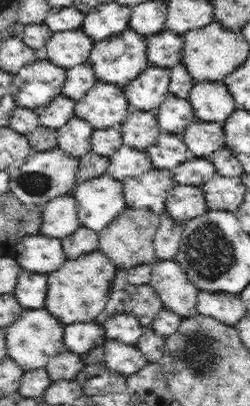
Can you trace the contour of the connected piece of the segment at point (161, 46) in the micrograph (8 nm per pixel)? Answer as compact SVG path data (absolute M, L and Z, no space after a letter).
M164 28L157 34L145 37L149 64L171 70L182 62L184 46L182 35Z

